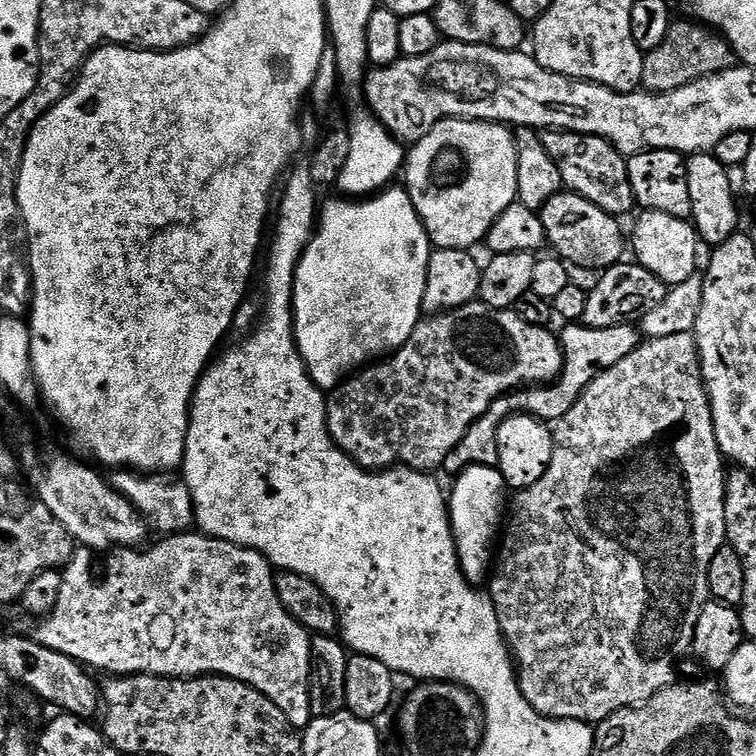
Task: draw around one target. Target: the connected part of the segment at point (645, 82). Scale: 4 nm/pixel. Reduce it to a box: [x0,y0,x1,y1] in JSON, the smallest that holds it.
[640,18,737,94]

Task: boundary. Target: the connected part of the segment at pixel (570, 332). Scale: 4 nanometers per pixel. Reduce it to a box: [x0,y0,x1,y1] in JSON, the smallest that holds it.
[443,322,642,474]

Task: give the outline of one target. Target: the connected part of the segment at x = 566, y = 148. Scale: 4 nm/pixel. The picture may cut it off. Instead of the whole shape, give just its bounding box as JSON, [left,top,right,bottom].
[540,132,636,218]

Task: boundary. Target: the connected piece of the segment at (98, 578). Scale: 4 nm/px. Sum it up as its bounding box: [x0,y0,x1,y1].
[34,530,314,730]

